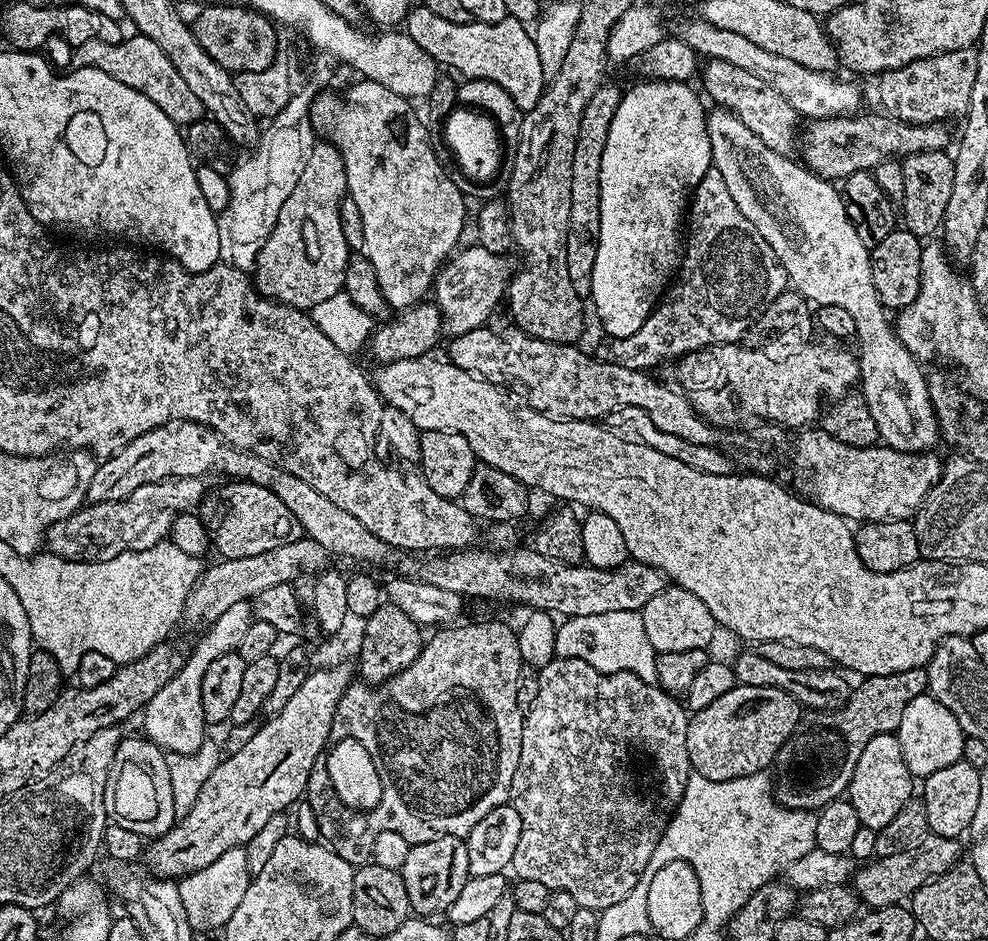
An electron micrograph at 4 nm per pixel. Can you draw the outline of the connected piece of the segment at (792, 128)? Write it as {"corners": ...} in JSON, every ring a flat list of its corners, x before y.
{"corners":[[709,59,703,65,704,88,708,91,707,99,713,105,725,108,727,112,733,112,743,124,758,138,762,138,765,146,770,146,783,156,792,156,795,148,798,148,798,128,796,132,797,112,794,107,786,102,770,82,762,82,756,75,741,67,732,66,728,61]]}

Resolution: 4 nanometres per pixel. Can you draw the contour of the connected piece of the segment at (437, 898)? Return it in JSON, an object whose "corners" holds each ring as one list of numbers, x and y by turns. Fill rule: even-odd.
{"corners":[[436,836,430,842,411,845,406,854,406,862,398,870,406,882,406,894,410,898,412,912,420,918,436,918,436,915,447,913,448,908,462,894,462,886,468,881,468,846,459,836]]}

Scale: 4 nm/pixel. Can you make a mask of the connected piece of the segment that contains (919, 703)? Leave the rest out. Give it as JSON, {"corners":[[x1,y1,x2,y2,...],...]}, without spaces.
{"corners":[[930,694,914,698,914,702,906,706,894,735,900,740,902,758,906,758,906,766,913,778,934,774,934,770,942,770,942,766,950,766,962,758,965,734,958,726,958,718]]}

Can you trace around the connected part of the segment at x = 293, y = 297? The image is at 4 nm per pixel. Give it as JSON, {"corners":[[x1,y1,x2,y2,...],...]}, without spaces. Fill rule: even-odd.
{"corners":[[330,142,316,143,294,190,290,190,290,198,282,202,278,222,256,259,254,287,260,295,291,308,315,310,344,291,350,249,342,234,339,210,347,191,342,154]]}

